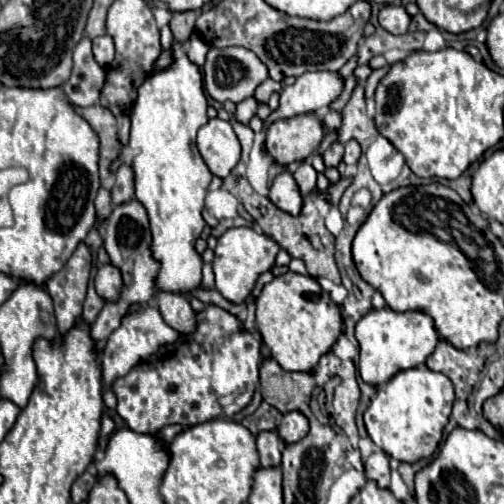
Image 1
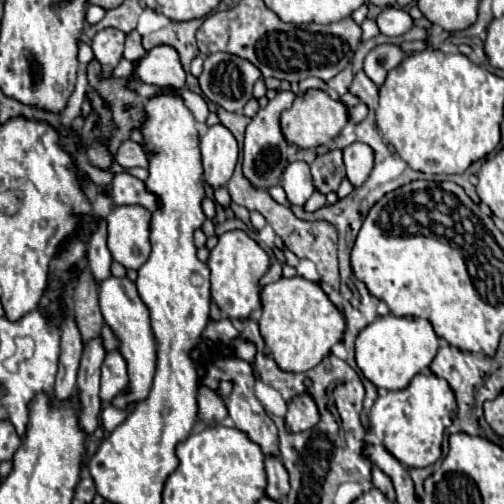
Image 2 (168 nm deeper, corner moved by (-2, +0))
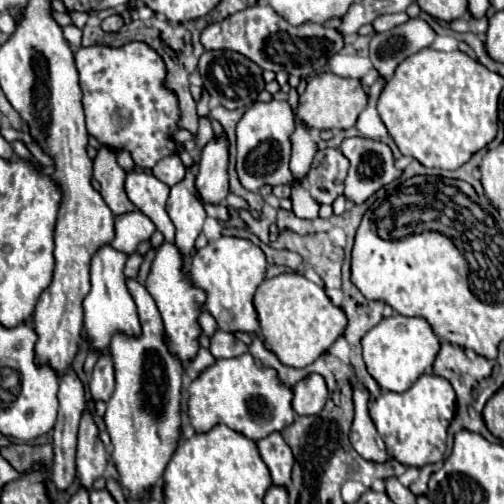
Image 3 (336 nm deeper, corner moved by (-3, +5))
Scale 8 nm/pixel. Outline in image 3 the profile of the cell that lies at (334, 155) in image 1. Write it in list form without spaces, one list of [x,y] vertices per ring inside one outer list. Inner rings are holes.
[[[338,148],[318,150],[306,176],[306,188],[320,204],[332,204],[344,192],[348,158]]]

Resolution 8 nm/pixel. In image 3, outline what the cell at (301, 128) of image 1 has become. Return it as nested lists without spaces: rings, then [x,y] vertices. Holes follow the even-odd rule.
[[[322,72],[316,74],[304,94],[300,94],[300,102],[296,108],[296,122],[304,124],[306,128],[316,128],[316,130],[344,130],[344,128],[352,128],[356,124],[358,114],[366,108],[368,104],[368,96],[360,84],[360,80],[352,80],[352,78],[340,78],[332,72]]]

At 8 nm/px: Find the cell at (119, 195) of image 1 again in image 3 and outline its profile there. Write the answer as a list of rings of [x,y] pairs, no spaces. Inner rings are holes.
[[[128,172],[124,186],[130,202],[156,224],[156,228],[164,234],[168,242],[172,242],[174,224],[166,212],[170,188],[158,178],[154,178],[150,172]]]

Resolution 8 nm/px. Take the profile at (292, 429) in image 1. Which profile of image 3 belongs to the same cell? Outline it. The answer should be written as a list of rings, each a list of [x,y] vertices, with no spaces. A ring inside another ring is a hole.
[[[310,374],[308,378],[300,380],[294,388],[294,398],[292,398],[292,408],[300,416],[312,416],[318,414],[324,408],[324,402],[328,398],[328,388],[324,378],[318,374]]]

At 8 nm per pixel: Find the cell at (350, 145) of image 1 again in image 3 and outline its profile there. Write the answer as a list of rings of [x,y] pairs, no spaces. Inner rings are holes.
[[[346,138],[340,146],[342,154],[350,160],[350,168],[348,168],[348,176],[346,176],[346,190],[344,196],[348,200],[352,200],[354,204],[362,204],[364,200],[368,200],[376,190],[380,190],[382,186],[390,184],[392,180],[396,180],[402,172],[394,168],[394,158],[392,158],[392,150],[378,140],[370,140],[370,138]]]

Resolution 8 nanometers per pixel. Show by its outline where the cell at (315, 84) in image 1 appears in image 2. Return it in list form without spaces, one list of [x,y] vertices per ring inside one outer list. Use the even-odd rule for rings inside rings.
[[[279,91],[275,99],[269,101],[267,107],[259,109],[251,123],[245,129],[245,139],[243,139],[243,175],[249,179],[249,183],[255,189],[271,189],[281,183],[283,171],[287,167],[287,157],[289,157],[289,143],[281,131],[279,117],[281,111],[289,109],[293,105],[293,93],[291,91]]]

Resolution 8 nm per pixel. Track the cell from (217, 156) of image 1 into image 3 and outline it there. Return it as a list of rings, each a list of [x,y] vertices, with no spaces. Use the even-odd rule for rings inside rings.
[[[214,136],[200,152],[196,188],[204,202],[220,204],[228,194],[228,138]]]

